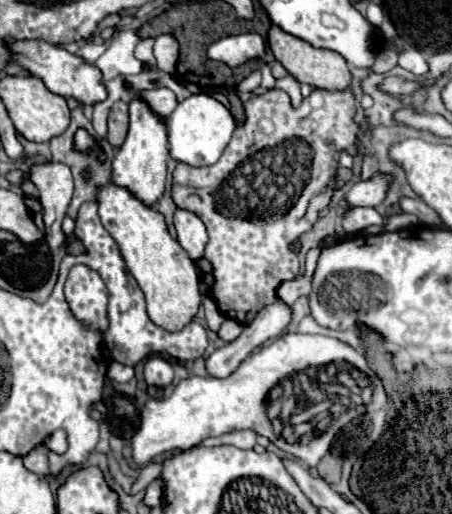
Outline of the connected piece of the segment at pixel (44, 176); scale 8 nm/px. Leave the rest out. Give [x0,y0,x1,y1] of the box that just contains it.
[31,163,73,251]

